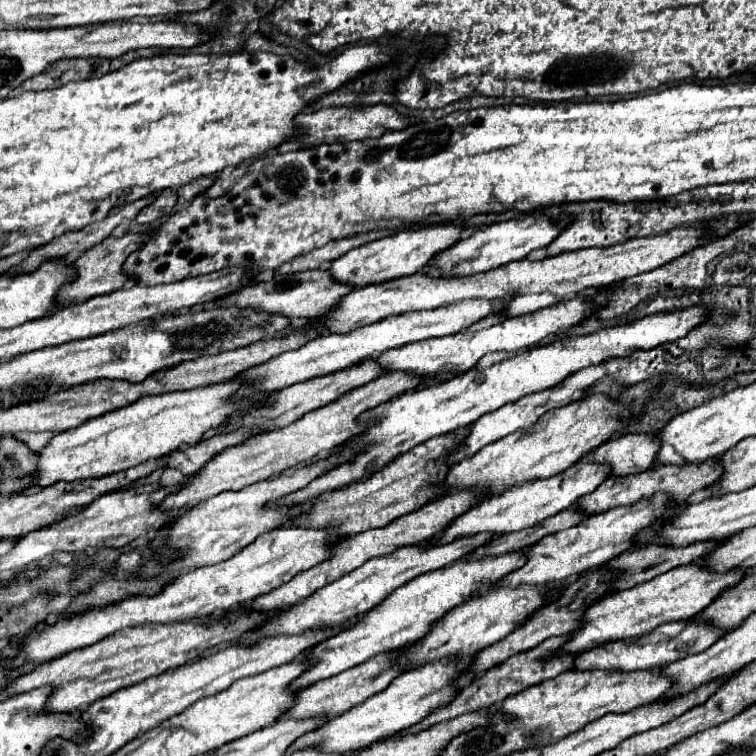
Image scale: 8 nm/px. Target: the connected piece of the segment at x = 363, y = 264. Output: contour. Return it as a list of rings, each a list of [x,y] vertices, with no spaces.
[[[430,225],[422,229],[412,229],[412,231],[398,231],[394,235],[382,237],[378,241],[360,245],[356,249],[350,249],[342,257],[334,259],[330,265],[330,275],[342,283],[350,285],[352,289],[360,289],[366,285],[378,285],[382,281],[398,279],[404,275],[414,275],[418,273],[440,249],[448,249],[452,243],[460,239],[462,227],[458,225]]]

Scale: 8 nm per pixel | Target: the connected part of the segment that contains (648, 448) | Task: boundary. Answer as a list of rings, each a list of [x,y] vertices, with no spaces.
[[[652,433],[646,435],[620,435],[592,451],[592,461],[610,467],[610,475],[634,475],[652,467],[658,441]]]

